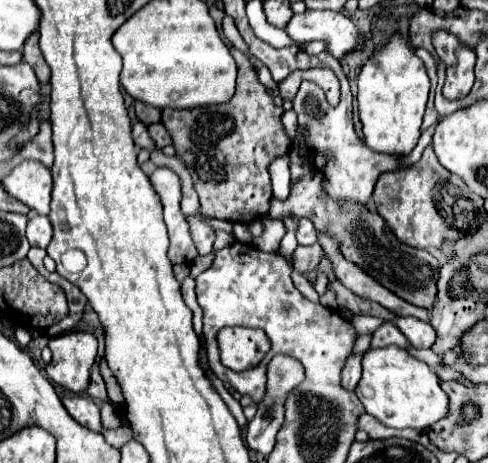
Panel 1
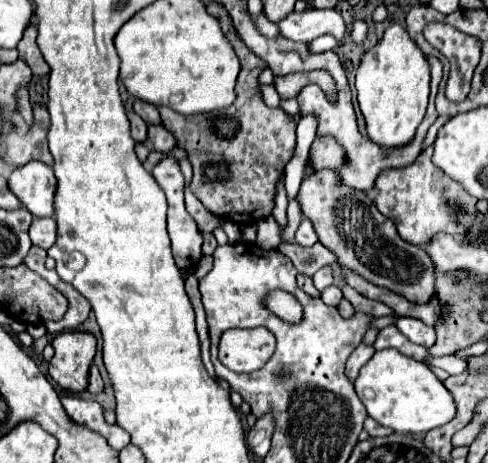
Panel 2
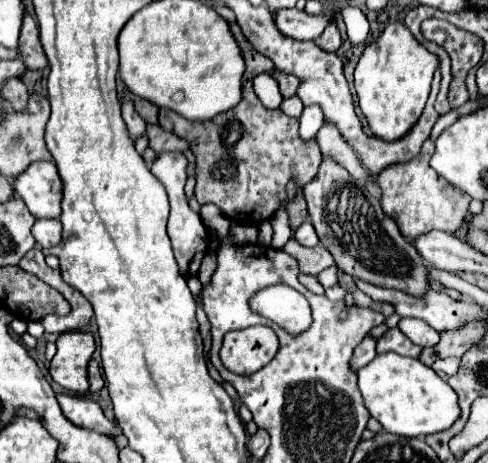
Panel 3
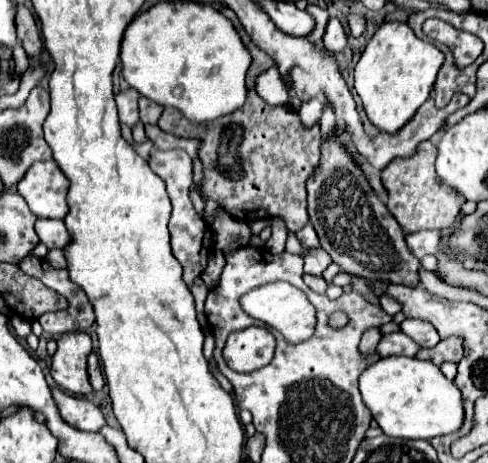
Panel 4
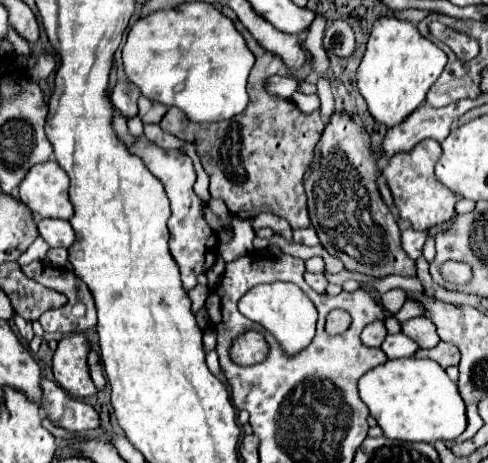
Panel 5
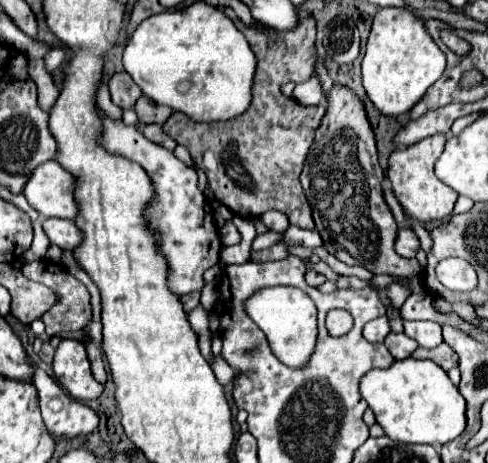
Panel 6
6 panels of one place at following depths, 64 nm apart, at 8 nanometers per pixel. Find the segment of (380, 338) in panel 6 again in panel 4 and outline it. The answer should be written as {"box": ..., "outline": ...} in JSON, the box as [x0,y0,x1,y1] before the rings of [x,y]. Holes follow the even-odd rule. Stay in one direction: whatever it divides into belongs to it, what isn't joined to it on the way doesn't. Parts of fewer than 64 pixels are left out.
{"box":[360,328,380,356],"outline":[[[378,328],[366,330],[364,336],[362,336],[362,342],[360,342],[360,352],[362,352],[364,356],[372,356],[372,354],[376,352],[376,344],[378,344],[378,342],[380,342],[380,332],[378,332]]]}

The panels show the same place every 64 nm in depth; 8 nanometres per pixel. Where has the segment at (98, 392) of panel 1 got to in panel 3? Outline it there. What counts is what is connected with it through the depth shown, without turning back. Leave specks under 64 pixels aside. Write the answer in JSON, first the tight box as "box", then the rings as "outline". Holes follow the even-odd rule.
{"box":[88,360,104,394],"outline":[[[90,360],[90,368],[88,368],[90,372],[90,392],[94,394],[94,392],[100,392],[102,390],[102,386],[104,386],[104,378],[102,378],[102,374],[100,374],[100,368],[98,368],[98,362],[96,360]]]}

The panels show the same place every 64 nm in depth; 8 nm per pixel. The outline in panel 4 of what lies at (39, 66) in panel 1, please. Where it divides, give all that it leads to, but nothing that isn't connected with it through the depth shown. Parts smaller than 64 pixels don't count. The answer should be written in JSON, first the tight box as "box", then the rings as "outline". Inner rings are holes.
{"box":[16,6,42,58],"outline":[[[18,6],[18,14],[16,14],[16,30],[18,30],[18,40],[22,42],[22,48],[26,50],[26,54],[30,58],[36,58],[42,54],[42,40],[40,40],[40,32],[36,26],[36,20],[32,16],[32,12],[24,6]]]}

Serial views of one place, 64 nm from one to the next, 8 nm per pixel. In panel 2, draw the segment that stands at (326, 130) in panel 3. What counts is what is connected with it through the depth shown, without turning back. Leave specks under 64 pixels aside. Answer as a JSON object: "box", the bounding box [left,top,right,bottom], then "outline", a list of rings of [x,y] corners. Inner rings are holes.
{"box":[310,136,344,170],"outline":[[[330,136],[316,138],[312,144],[312,150],[310,150],[310,164],[314,170],[340,168],[344,164],[344,150]]]}

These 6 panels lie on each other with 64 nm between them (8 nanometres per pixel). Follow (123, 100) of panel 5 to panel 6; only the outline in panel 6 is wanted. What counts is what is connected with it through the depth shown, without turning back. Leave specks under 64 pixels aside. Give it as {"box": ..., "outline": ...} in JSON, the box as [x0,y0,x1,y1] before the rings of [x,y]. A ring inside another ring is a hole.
{"box":[110,74,142,110],"outline":[[[114,74],[110,80],[110,94],[112,94],[112,102],[118,104],[122,110],[130,110],[134,108],[136,100],[142,96],[142,90],[134,84],[134,80],[126,74]]]}

